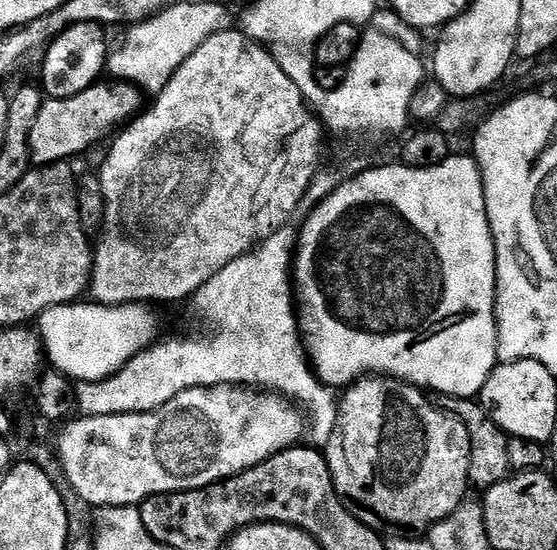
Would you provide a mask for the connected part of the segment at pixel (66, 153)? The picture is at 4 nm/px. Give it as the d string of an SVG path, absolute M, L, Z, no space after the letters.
M106 81L94 83L89 89L85 89L68 99L44 98L41 113L37 113L37 121L33 121L33 133L29 133L31 161L35 167L47 167L51 163L74 160L74 155L89 150L94 143L101 142L107 134L110 136L112 133L118 132L120 128L140 114L141 108L144 106L144 92L130 81L111 82L113 83L106 83Z

